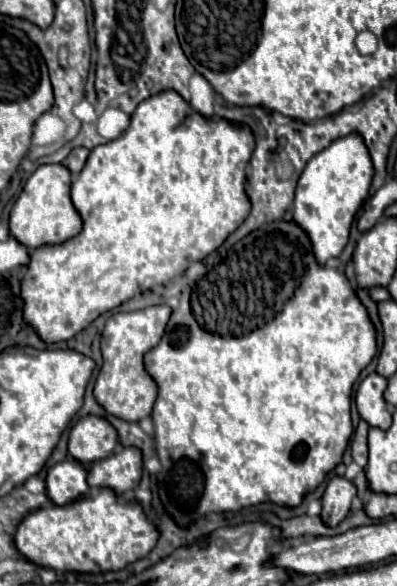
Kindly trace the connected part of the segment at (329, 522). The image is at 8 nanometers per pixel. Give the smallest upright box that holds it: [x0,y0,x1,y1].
[320,476,356,526]

